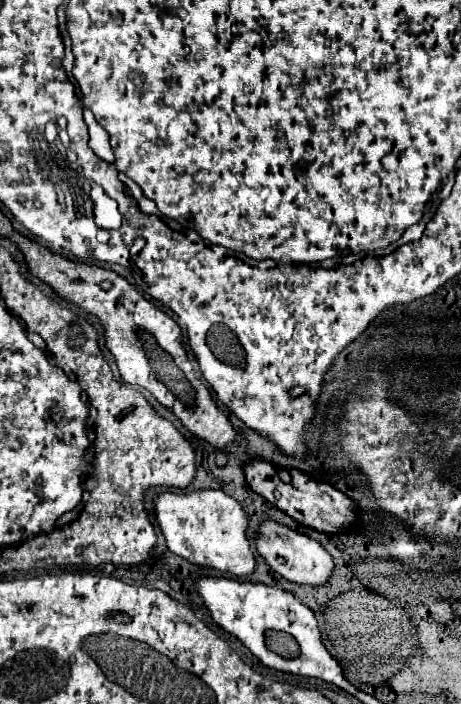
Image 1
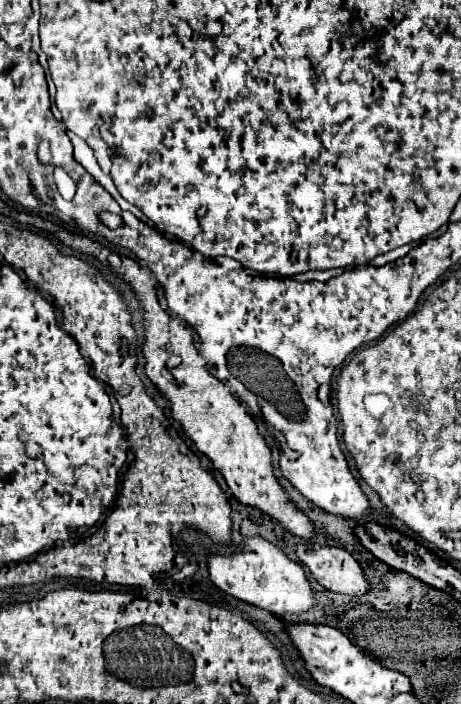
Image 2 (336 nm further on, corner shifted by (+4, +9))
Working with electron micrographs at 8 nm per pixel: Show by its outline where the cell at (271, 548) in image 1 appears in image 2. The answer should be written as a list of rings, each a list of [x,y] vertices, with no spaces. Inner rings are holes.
[[[301,543],[297,557],[327,591],[341,595],[365,595],[369,591],[363,569],[345,549]]]

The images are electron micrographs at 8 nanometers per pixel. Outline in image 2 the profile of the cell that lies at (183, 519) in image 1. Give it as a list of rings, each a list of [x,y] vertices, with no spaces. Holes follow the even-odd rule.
[[[247,537],[239,553],[209,555],[209,577],[227,595],[233,595],[239,601],[245,601],[275,615],[299,615],[309,611],[317,603],[303,567],[287,559],[279,547],[261,537]]]

